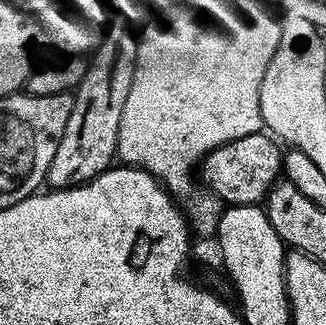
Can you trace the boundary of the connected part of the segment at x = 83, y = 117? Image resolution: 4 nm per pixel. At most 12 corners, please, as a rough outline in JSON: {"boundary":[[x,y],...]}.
{"boundary":[[137,29],[115,31],[77,88],[73,137],[37,188],[52,199],[112,174]]}

